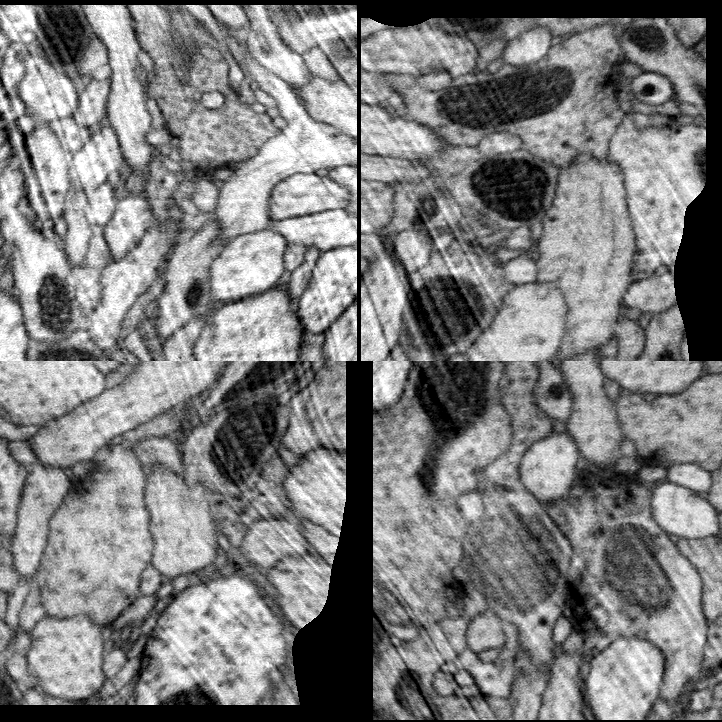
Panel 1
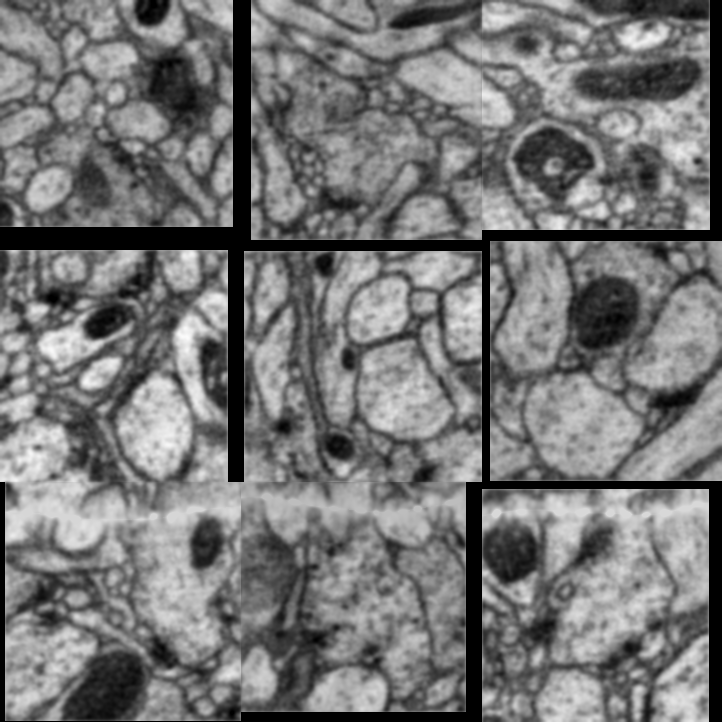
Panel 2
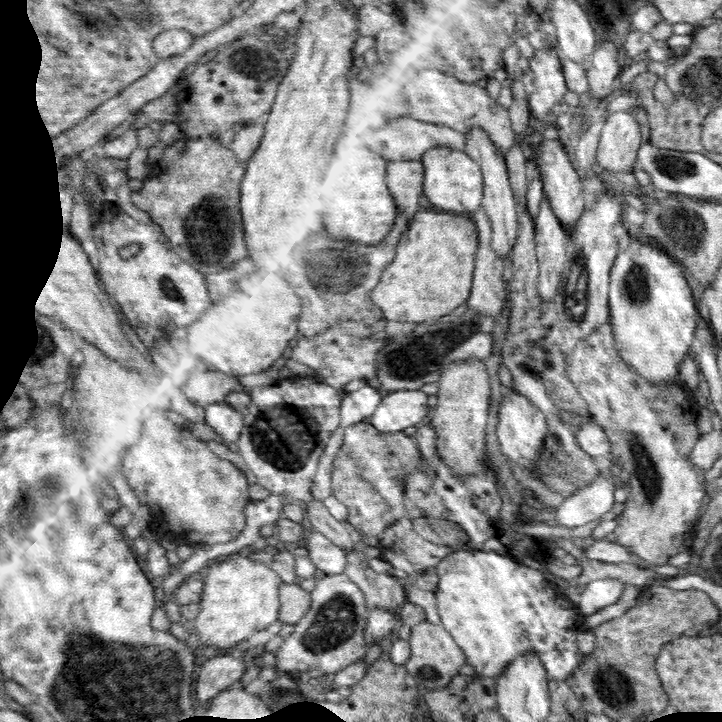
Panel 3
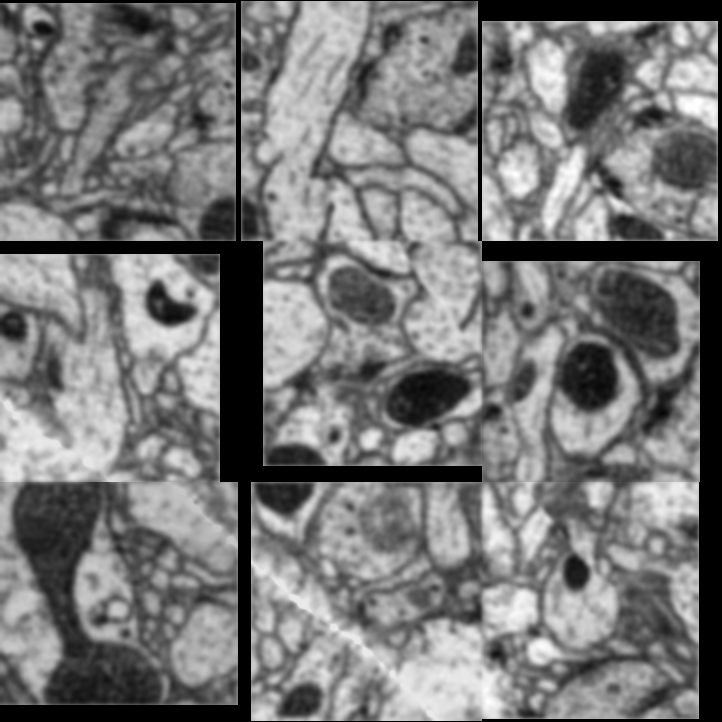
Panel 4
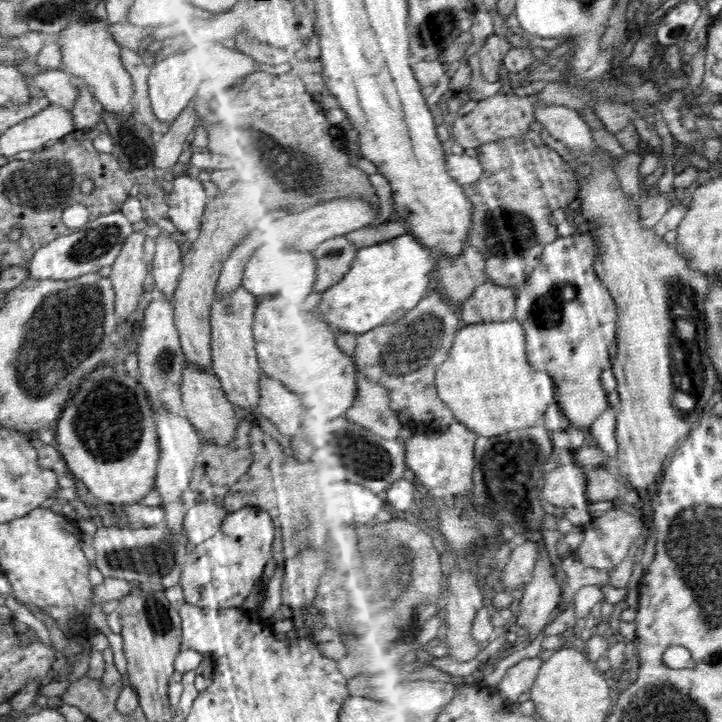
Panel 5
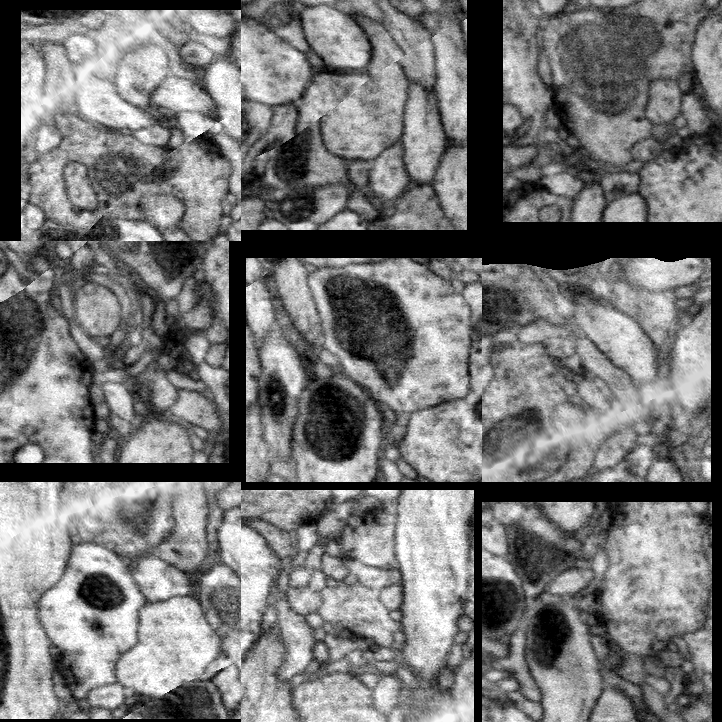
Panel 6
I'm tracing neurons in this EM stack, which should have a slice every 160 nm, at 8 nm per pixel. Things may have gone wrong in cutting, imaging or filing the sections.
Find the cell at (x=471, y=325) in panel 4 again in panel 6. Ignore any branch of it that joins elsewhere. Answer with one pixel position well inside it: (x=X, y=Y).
(x=389, y=177)

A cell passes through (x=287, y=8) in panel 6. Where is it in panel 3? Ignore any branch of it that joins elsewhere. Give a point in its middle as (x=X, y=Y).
(x=408, y=180)

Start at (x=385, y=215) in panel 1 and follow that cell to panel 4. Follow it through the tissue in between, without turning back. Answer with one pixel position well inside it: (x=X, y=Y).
(x=354, y=143)

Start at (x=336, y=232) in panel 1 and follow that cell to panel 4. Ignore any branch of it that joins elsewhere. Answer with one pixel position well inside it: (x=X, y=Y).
(x=396, y=181)

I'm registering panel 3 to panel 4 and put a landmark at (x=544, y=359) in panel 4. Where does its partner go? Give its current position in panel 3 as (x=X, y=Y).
(x=589, y=289)

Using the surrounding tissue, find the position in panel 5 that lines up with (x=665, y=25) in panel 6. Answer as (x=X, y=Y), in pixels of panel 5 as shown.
(x=301, y=519)

